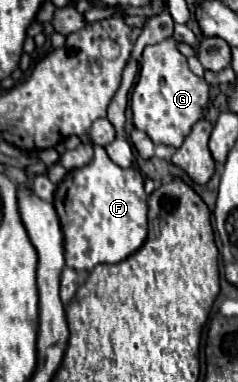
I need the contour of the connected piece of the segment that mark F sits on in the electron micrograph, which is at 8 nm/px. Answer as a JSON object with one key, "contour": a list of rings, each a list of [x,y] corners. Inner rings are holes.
{"contour":[[[94,146],[94,158],[88,166],[72,170],[58,184],[54,196],[54,208],[60,218],[64,234],[64,256],[66,266],[78,272],[90,272],[98,264],[118,264],[136,252],[148,234],[148,196],[144,192],[144,178],[134,168],[120,168],[114,164],[102,146]]]}

